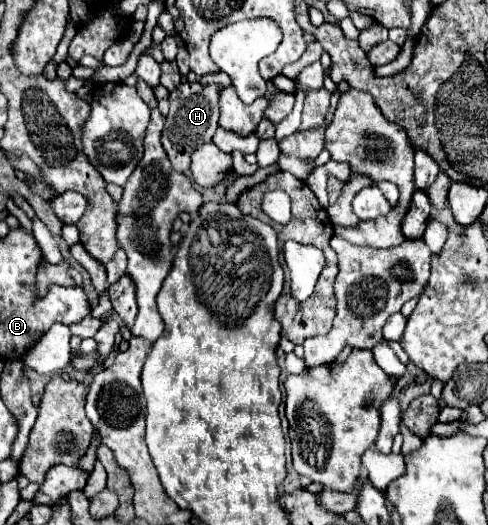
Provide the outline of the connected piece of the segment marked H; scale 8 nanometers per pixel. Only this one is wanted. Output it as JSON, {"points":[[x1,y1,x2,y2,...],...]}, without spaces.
{"points":[[198,82,180,84,174,92,170,92,170,112,166,116,166,126,162,130,162,146,172,162,176,172,188,172,190,156,196,146,212,140,218,128,218,94,222,88,218,86,202,86]]}

